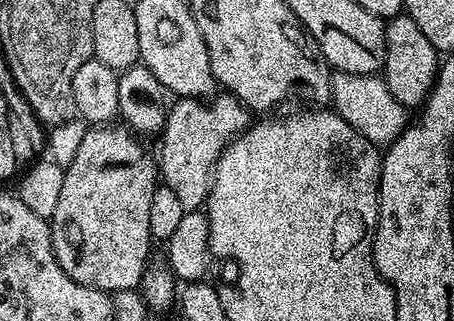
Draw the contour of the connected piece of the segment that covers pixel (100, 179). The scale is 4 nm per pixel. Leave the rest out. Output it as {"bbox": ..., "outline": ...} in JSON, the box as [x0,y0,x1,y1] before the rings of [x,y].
{"bbox":[50,126,158,293],"outline":[[[89,126],[74,161],[64,168],[62,194],[58,196],[58,205],[50,220],[54,257],[58,257],[58,265],[66,277],[78,281],[78,285],[109,293],[135,291],[144,280],[144,273],[150,266],[148,254],[154,246],[150,233],[150,200],[158,185],[158,163],[153,152],[151,155],[144,151],[140,144],[143,142],[127,126],[116,126]]]}

